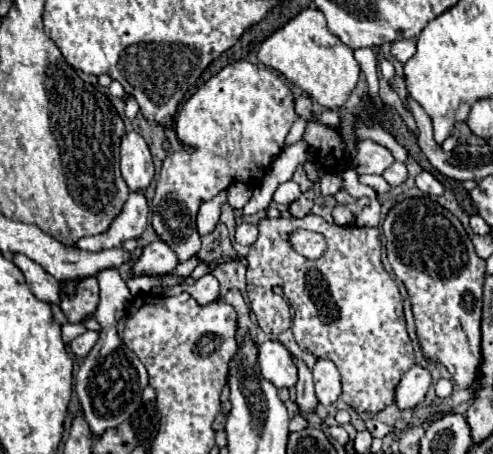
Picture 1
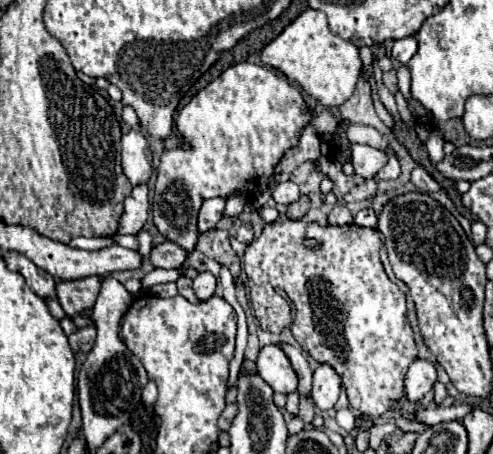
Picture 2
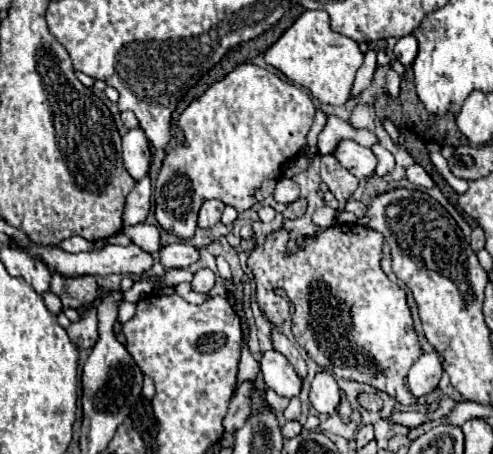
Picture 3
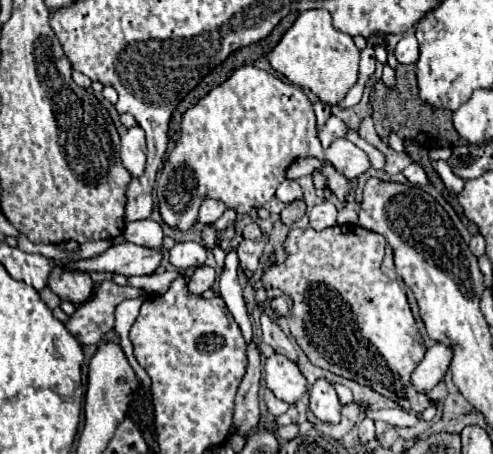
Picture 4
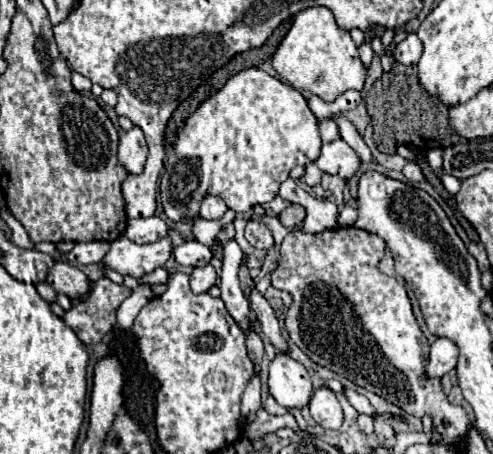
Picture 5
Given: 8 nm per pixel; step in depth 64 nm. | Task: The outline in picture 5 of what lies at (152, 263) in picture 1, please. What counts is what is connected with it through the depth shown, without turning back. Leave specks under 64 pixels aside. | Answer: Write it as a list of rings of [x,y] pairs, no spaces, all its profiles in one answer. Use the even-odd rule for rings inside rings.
[[[198,240],[184,242],[182,246],[174,248],[174,258],[184,266],[202,266],[208,264],[212,258],[212,250]]]

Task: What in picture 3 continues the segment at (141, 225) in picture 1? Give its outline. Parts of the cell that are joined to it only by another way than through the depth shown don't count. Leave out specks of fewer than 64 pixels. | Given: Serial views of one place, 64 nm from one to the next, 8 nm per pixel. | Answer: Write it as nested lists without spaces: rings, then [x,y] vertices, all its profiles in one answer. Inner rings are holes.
[[[150,174],[144,176],[144,180],[138,180],[130,194],[126,196],[126,208],[124,208],[124,224],[138,224],[144,222],[150,212]],[[74,236],[74,238],[64,240],[60,244],[60,248],[64,248],[64,252],[72,252],[72,254],[76,254],[76,252],[88,252],[88,250],[92,250],[92,242],[84,240],[80,236]]]

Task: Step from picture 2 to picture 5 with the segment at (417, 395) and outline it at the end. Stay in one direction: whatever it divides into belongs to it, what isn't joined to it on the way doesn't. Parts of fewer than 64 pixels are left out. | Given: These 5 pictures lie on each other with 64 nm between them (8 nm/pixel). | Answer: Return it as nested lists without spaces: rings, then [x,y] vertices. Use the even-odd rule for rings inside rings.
[[[438,338],[430,348],[430,360],[426,366],[426,374],[430,378],[442,378],[450,370],[456,368],[458,360],[458,348],[448,338]]]

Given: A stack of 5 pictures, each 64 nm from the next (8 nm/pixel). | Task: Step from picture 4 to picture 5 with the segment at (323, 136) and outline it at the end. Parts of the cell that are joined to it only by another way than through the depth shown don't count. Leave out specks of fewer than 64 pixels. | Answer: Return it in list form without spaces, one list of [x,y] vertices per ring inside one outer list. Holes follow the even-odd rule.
[[[318,120],[318,128],[320,128],[320,136],[324,142],[338,138],[338,126],[332,120]]]

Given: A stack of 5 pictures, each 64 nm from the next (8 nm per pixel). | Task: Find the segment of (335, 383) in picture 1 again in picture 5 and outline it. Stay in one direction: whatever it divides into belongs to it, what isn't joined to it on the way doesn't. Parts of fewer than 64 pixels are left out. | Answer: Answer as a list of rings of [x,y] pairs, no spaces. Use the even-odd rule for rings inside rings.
[[[318,388],[314,392],[310,400],[310,414],[314,422],[324,430],[338,430],[344,420],[342,406],[330,388]]]

